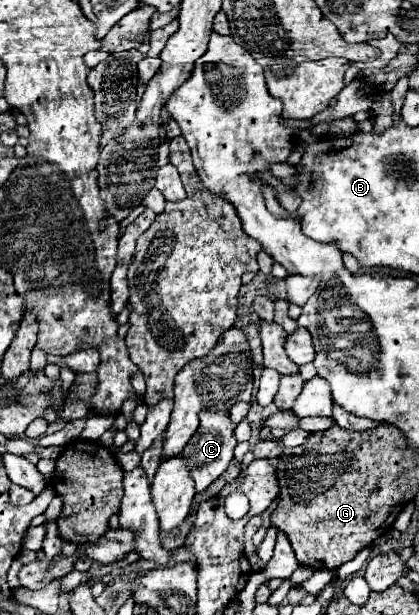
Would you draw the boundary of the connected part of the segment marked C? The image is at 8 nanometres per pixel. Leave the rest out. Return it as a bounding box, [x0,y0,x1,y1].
[182,411,236,493]

